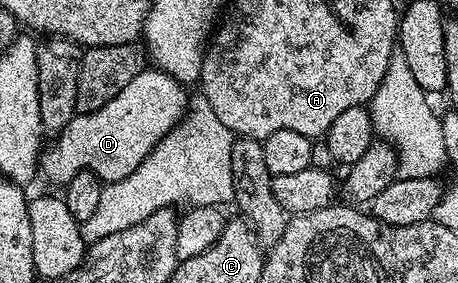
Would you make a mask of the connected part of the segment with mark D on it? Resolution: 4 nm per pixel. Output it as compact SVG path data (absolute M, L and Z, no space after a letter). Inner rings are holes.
M159 70L139 72L106 106L93 112L81 112L59 136L43 149L38 165L41 177L63 186L79 172L92 172L100 181L121 180L130 174L158 146L168 131L184 117L190 103L190 92L179 80Z

